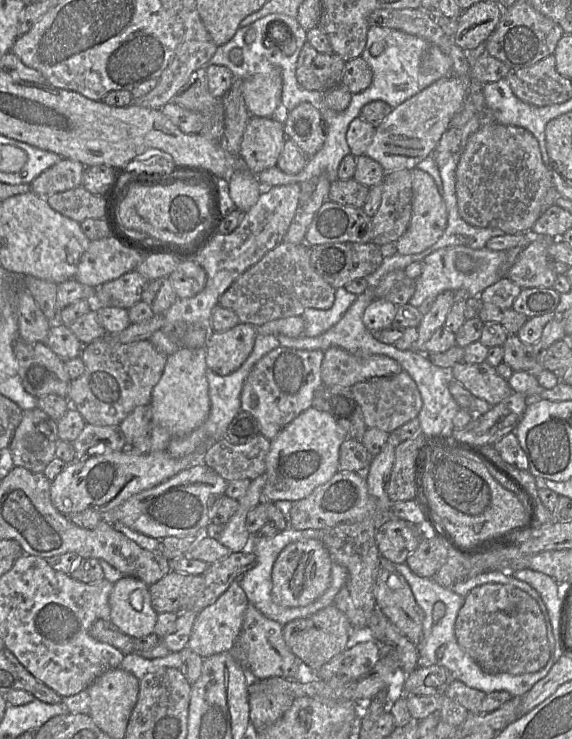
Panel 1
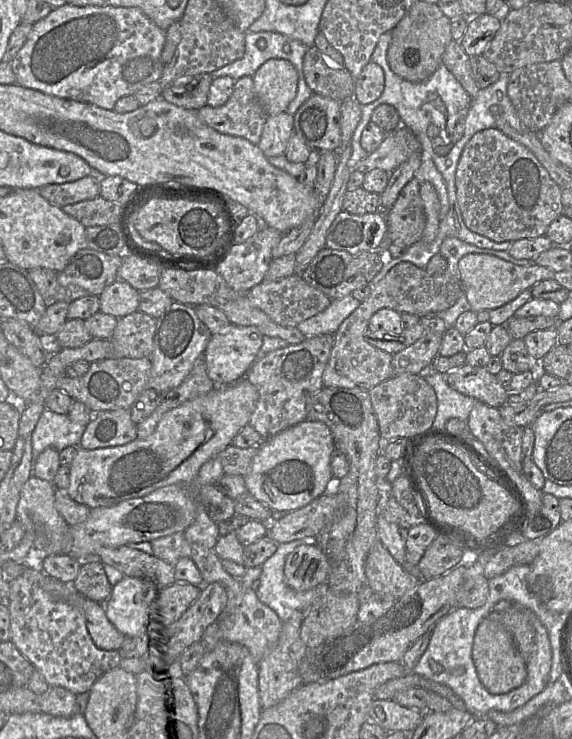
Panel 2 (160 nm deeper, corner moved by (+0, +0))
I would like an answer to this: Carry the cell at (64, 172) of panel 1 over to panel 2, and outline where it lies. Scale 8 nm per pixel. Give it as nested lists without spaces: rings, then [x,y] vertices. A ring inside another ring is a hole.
[[[88,175],[73,182],[49,184],[38,189],[40,195],[52,205],[62,208],[100,195],[100,180]]]

